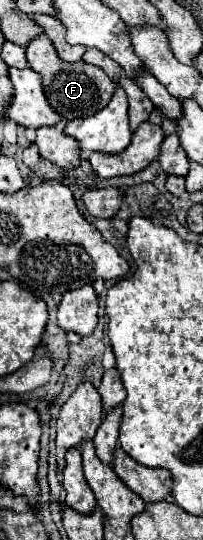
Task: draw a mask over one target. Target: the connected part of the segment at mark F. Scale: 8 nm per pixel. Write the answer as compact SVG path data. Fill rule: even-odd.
M43 33L37 39L33 39L27 47L27 63L33 71L37 71L43 77L43 87L45 87L45 95L49 105L67 121L77 119L77 117L89 117L97 111L101 111L113 97L117 83L111 81L105 71L101 71L99 67L93 67L85 61L77 61L77 63L65 63L57 57L53 43L49 41L49 37Z

